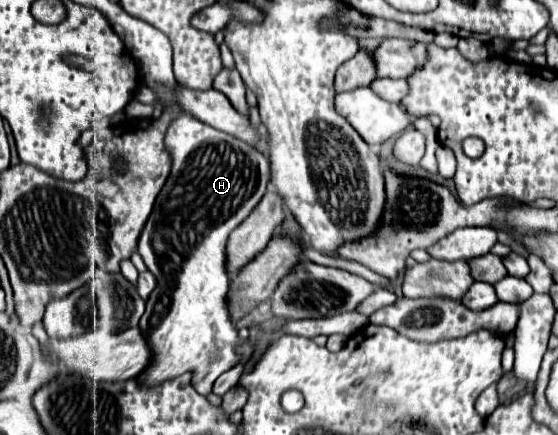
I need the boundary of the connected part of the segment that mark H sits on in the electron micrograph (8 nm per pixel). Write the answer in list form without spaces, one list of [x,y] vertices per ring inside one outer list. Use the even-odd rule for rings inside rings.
[[[189,113],[179,115],[171,123],[165,143],[173,157],[173,169],[137,243],[147,269],[157,277],[157,287],[149,295],[145,313],[139,321],[141,335],[151,349],[151,363],[137,375],[137,379],[141,379],[141,385],[145,383],[143,387],[157,387],[167,379],[193,371],[193,387],[201,395],[209,395],[215,379],[237,363],[235,347],[239,345],[239,337],[225,303],[229,289],[229,275],[225,271],[227,237],[261,201],[269,183],[269,161],[249,143],[217,131]]]

